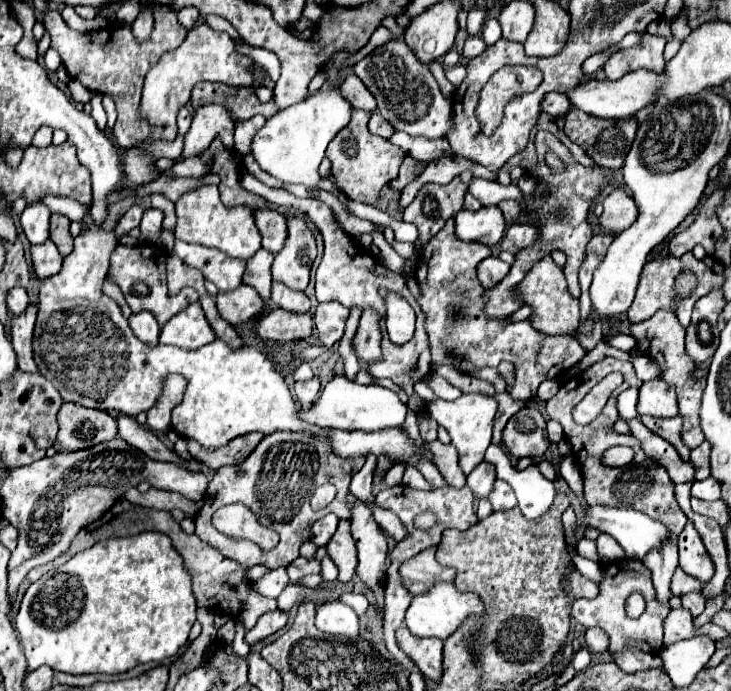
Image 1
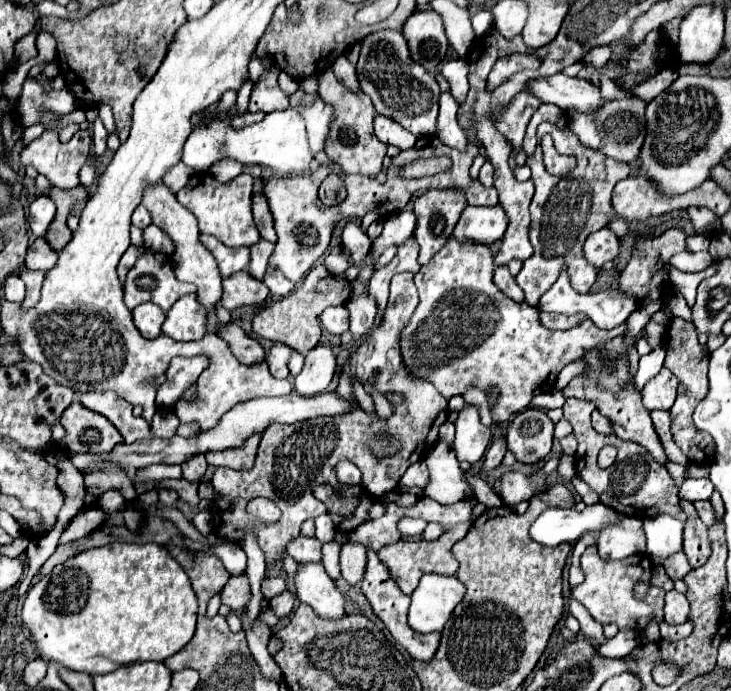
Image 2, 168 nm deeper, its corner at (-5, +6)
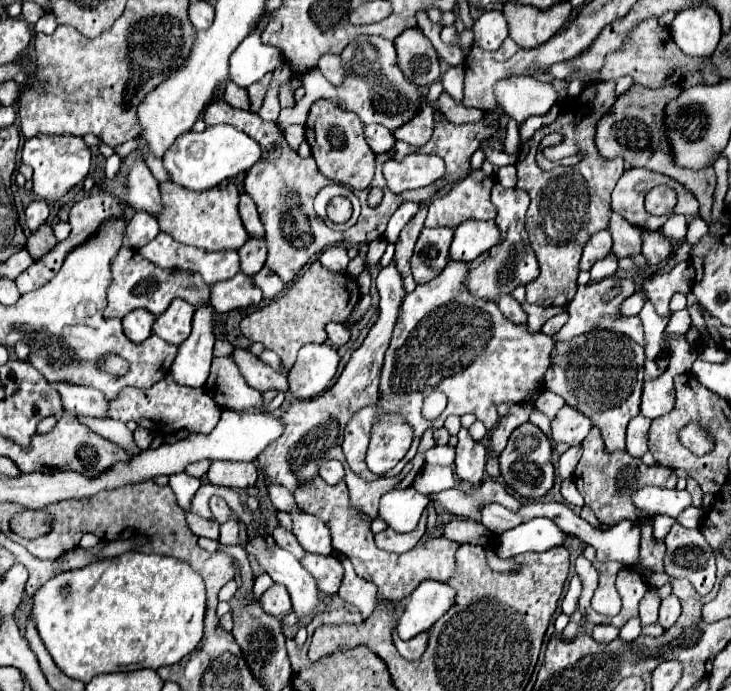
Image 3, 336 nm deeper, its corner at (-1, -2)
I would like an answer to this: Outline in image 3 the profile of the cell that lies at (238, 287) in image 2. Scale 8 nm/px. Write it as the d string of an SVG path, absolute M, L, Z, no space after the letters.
M238 272L234 278L214 284L210 290L210 300L214 310L222 314L238 308L258 306L262 300L262 292L260 288L256 288L252 278Z

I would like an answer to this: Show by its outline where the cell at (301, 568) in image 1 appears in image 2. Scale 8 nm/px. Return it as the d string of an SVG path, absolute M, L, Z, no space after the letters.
M298 536L296 540L288 542L286 552L296 560L304 562L320 562L322 560L322 544L314 536Z

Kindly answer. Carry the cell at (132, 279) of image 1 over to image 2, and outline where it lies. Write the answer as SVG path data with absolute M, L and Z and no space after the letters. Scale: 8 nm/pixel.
M146 250L138 260L136 264L130 268L128 276L126 276L126 282L124 282L124 304L128 308L136 308L138 304L142 302L154 302L158 304L164 312L170 310L170 306L184 294L194 294L196 292L196 286L192 284L186 284L186 282L180 282L176 280L174 276L174 264L168 256L160 256L158 252L152 252L152 250Z

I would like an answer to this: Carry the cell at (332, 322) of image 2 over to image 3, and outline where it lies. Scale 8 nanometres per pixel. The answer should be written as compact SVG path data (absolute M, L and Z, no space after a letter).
M328 322L326 324L326 334L328 334L328 340L334 346L342 346L342 344L346 344L350 340L350 332L338 322Z

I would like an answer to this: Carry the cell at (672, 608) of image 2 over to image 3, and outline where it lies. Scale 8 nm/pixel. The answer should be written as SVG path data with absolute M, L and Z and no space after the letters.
M670 594L660 604L660 618L658 618L658 622L660 622L660 626L664 630L668 630L678 620L678 616L680 616L680 600L674 594Z

